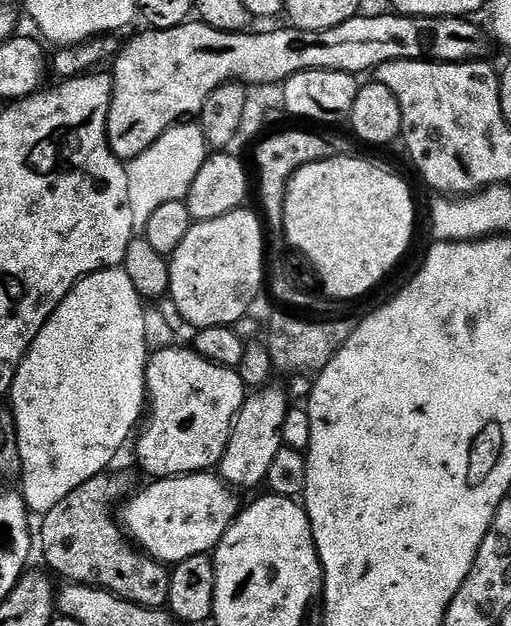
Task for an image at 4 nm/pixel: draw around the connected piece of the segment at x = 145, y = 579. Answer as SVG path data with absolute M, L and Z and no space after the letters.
M103 473L72 489L60 505L41 516L42 555L51 567L49 570L55 576L63 575L67 584L83 583L85 587L110 591L116 597L142 607L165 608L168 604L170 571L135 546L119 520L118 523L114 520L114 502L121 495L131 494L130 479L126 475L110 474Z

